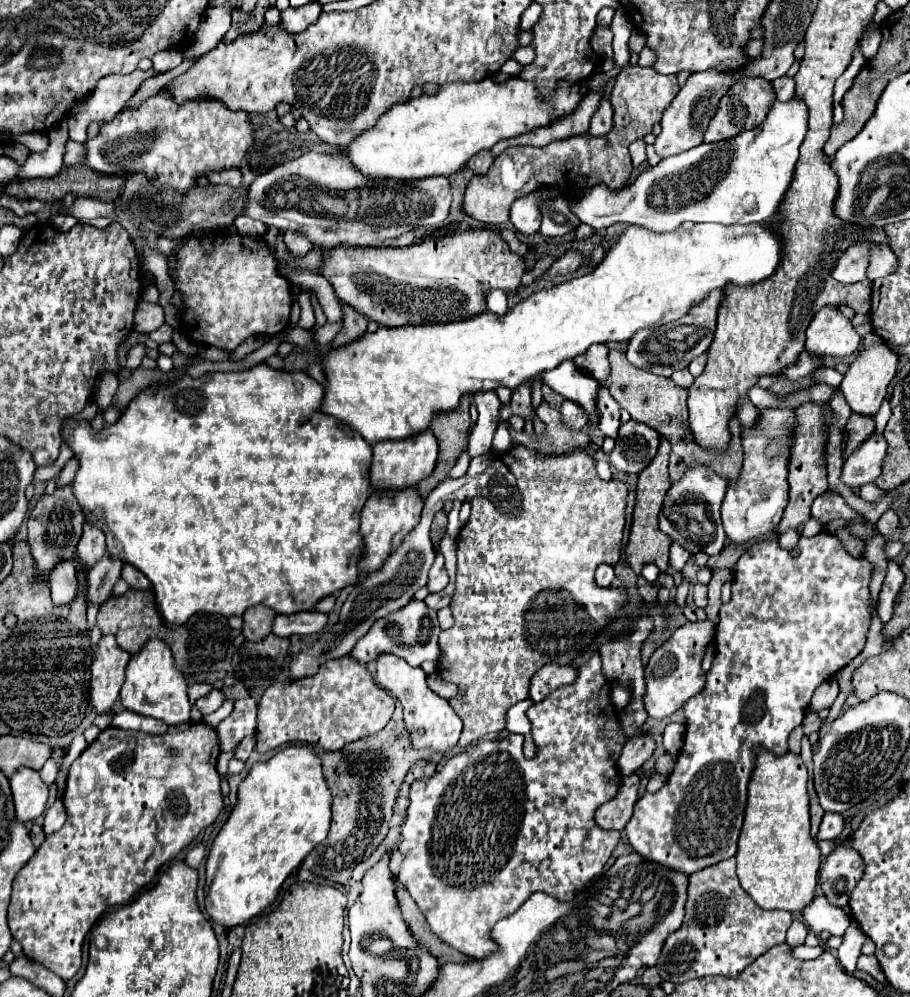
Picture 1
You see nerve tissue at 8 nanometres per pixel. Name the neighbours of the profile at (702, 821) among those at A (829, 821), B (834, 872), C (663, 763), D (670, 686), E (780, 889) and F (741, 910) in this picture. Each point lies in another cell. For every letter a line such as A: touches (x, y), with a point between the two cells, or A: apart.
A: apart
B: apart
C: touches (673, 768)
D: touches (699, 692)
E: touches (747, 791)
F: touches (711, 865)

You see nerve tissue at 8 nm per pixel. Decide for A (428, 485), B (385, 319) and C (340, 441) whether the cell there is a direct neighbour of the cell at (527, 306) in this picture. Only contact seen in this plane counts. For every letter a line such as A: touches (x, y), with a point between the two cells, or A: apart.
A: touches (450, 411)
B: touches (432, 324)
C: touches (341, 420)

